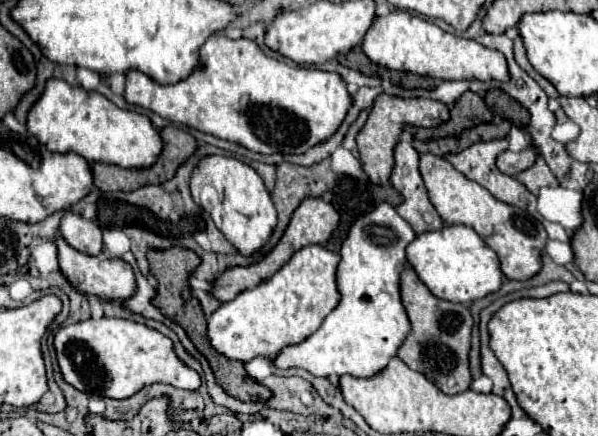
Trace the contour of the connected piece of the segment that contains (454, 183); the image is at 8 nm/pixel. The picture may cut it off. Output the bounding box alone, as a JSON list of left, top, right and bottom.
[419,152,547,280]

